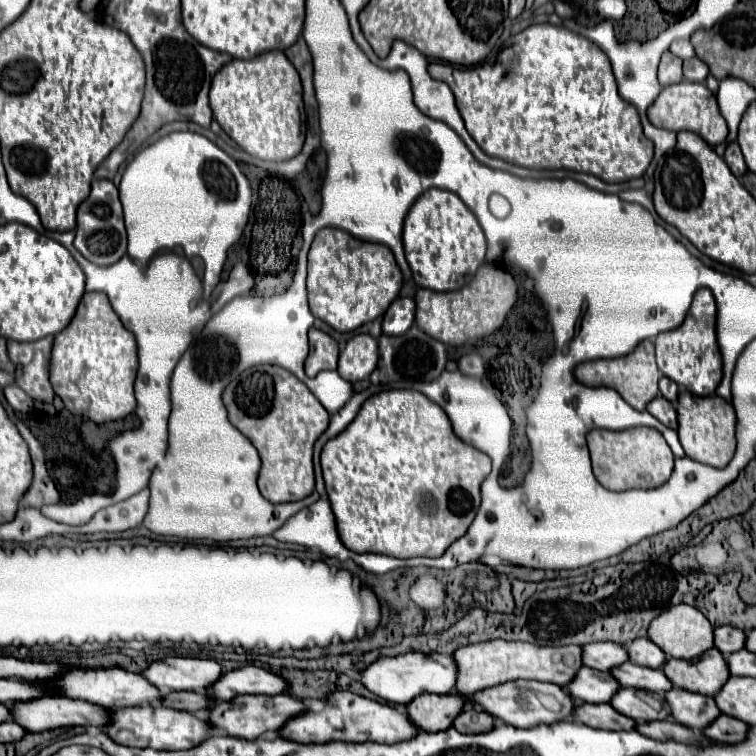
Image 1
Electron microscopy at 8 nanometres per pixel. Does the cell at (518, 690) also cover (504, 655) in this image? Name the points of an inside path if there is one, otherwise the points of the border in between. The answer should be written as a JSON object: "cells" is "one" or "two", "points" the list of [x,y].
{"cells":"two","points":[[466,697],[477,693],[479,690],[495,687],[510,681],[517,681],[518,679],[555,683],[561,686]]}

